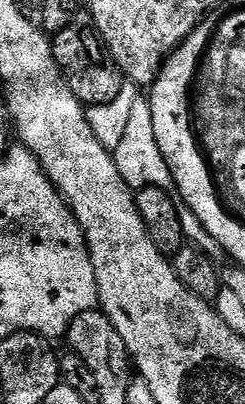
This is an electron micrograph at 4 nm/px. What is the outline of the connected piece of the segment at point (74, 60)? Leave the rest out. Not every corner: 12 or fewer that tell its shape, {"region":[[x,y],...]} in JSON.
{"region":[[93,23],[52,37],[65,81],[90,106],[119,97],[121,70]]}

